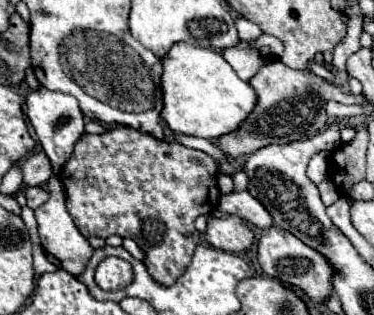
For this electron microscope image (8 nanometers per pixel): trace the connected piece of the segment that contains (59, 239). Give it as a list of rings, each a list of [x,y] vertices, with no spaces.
[[[52,175],[50,181],[48,181],[48,193],[50,193],[48,201],[34,211],[36,221],[38,221],[38,233],[40,233],[42,247],[44,247],[46,253],[50,253],[52,257],[56,257],[60,261],[64,271],[78,277],[78,273],[82,273],[82,269],[86,269],[86,261],[90,261],[90,253],[94,253],[94,249],[90,247],[88,239],[82,237],[82,233],[74,225],[70,213],[66,211],[64,187],[62,187],[62,183],[60,183],[60,179],[56,175]]]

